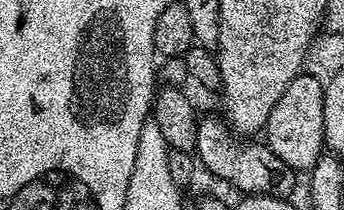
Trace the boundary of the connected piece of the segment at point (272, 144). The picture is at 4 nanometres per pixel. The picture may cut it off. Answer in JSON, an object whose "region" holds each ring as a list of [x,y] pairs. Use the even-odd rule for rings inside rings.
{"region":[[[300,73],[290,81],[281,99],[273,107],[266,126],[266,145],[293,172],[311,172],[312,167],[325,154],[324,141],[324,88],[312,75]]]}

